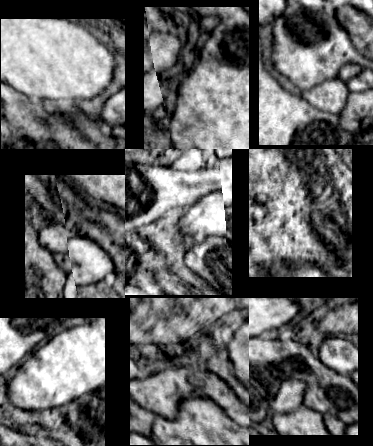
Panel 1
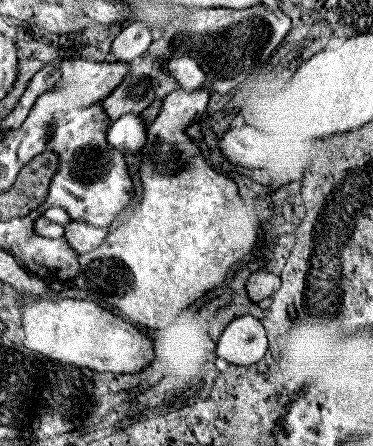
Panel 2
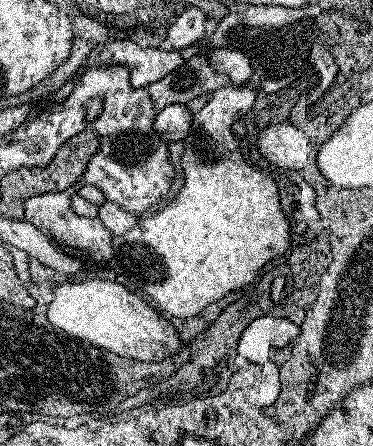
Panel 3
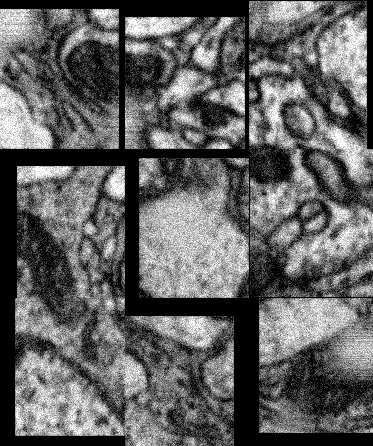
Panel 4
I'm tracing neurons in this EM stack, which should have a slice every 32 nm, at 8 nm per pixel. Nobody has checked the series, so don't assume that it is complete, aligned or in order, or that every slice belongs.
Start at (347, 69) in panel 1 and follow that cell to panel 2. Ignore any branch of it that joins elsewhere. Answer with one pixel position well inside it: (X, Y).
(55, 215)

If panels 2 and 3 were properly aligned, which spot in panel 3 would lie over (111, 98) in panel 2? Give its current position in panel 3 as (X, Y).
(159, 84)

